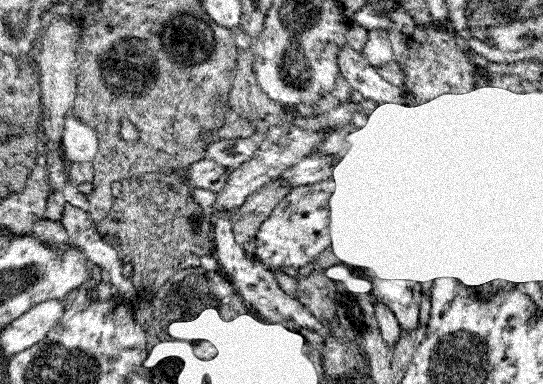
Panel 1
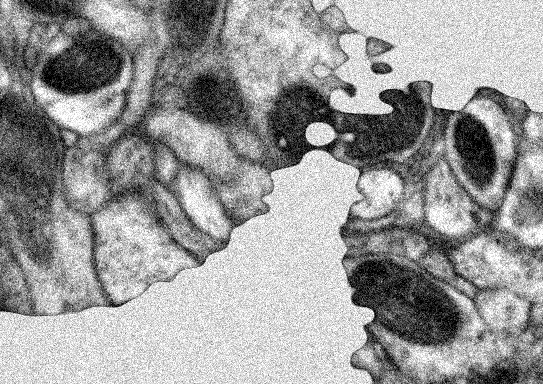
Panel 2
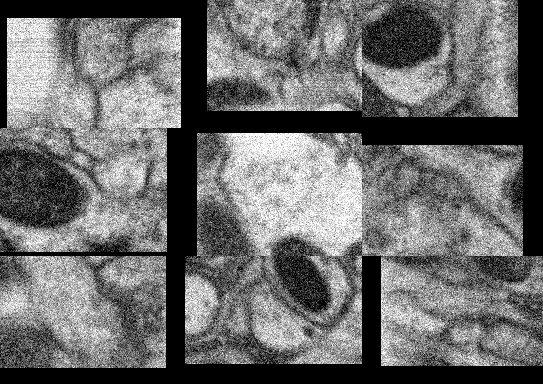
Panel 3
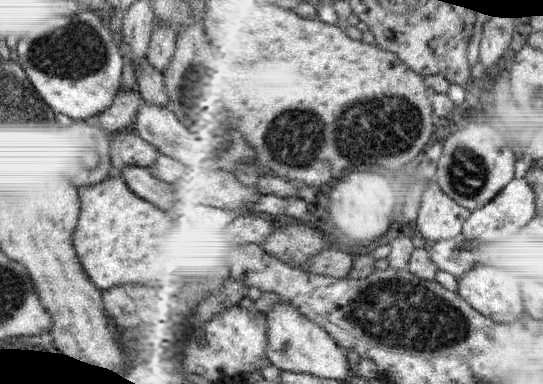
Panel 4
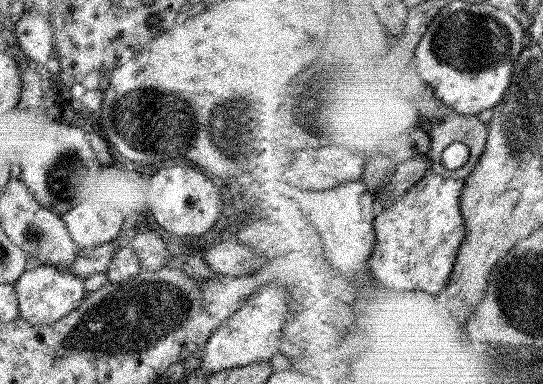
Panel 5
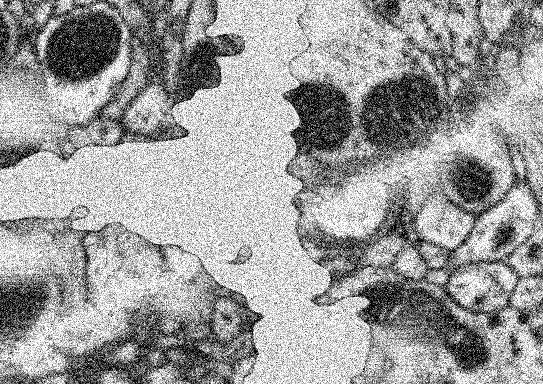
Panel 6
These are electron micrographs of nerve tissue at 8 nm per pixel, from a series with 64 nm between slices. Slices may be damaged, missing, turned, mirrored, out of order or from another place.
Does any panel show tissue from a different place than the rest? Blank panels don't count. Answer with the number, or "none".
1

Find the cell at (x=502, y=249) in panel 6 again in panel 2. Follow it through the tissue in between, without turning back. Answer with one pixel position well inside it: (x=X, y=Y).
(x=534, y=213)

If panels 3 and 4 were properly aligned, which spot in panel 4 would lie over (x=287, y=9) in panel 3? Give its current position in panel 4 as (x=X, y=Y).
(x=441, y=25)

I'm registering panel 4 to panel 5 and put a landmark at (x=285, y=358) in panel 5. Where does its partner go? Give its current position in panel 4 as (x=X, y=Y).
(x=258, y=364)

